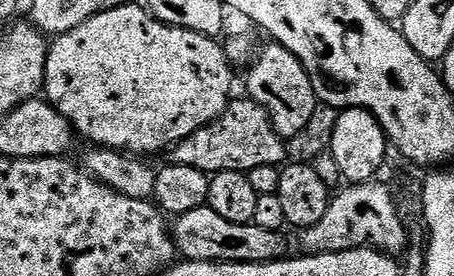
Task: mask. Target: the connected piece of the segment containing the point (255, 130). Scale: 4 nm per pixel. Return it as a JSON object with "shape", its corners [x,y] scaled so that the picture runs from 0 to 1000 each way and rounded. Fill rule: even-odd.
{"shape":[[[555,359],[537,362],[507,362],[504,384],[465,449],[438,460],[438,475],[412,489],[412,504],[370,543],[370,580],[463,634],[491,620],[544,634],[562,620],[562,605],[617,601],[630,580],[630,500],[601,471],[597,431],[577,380]]]}

